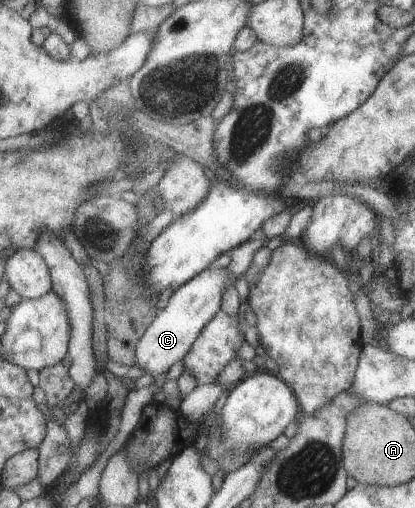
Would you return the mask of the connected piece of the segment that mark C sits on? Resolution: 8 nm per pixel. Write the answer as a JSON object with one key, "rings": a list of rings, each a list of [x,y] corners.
{"rings":[[[215,264],[172,292],[166,308],[156,315],[137,343],[137,364],[143,374],[150,374],[153,378],[165,374],[189,352],[205,325],[221,309],[224,288],[234,285],[237,279],[228,277],[222,269]]]}

